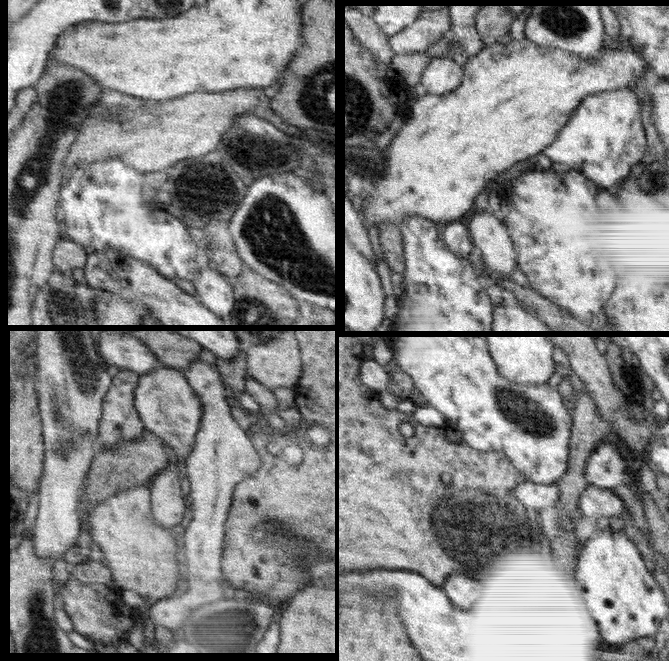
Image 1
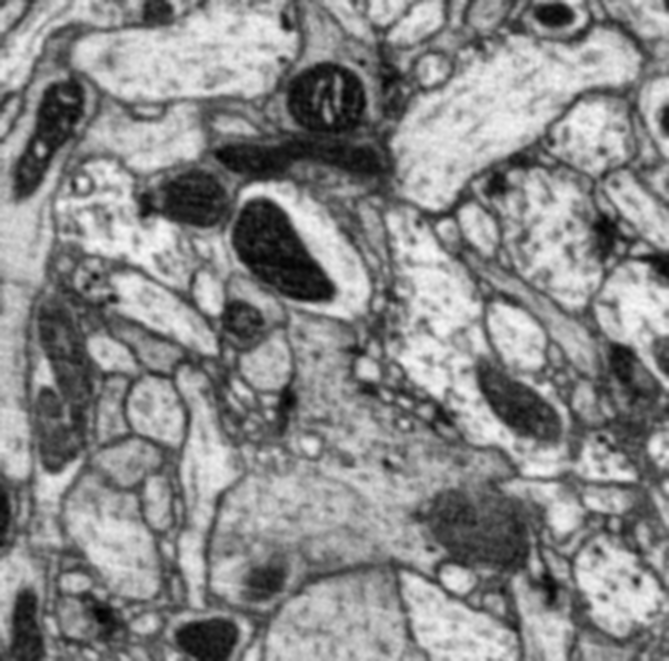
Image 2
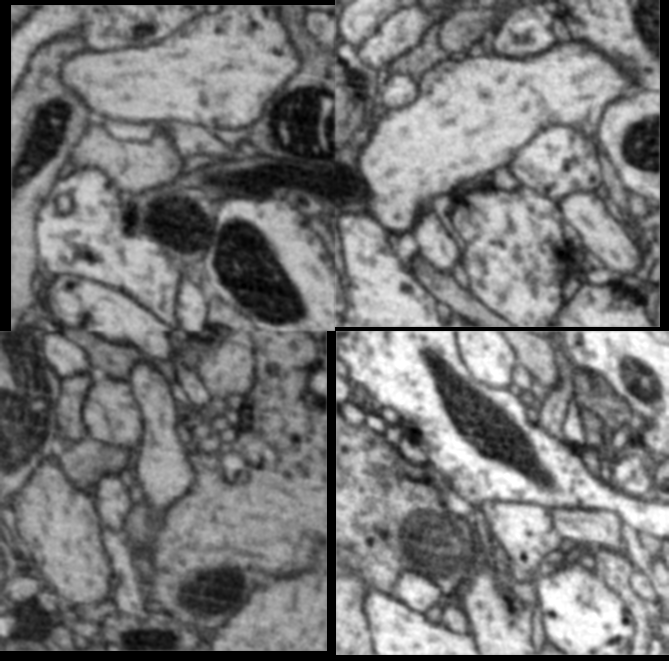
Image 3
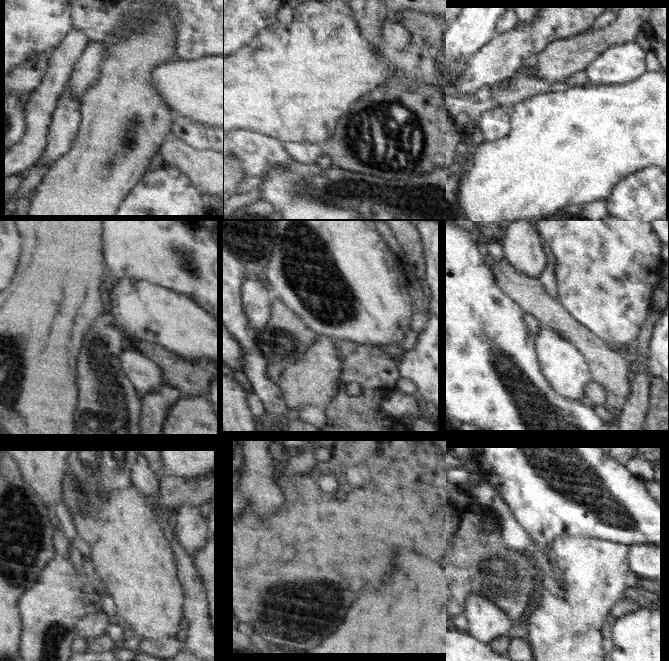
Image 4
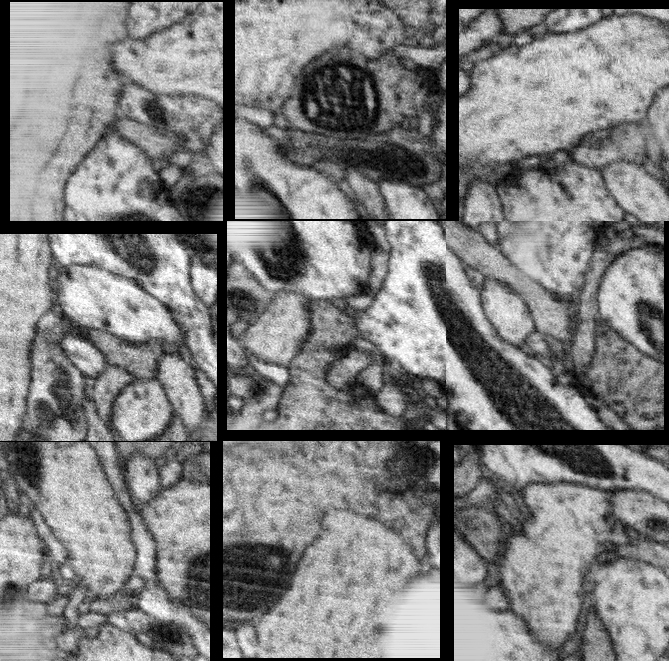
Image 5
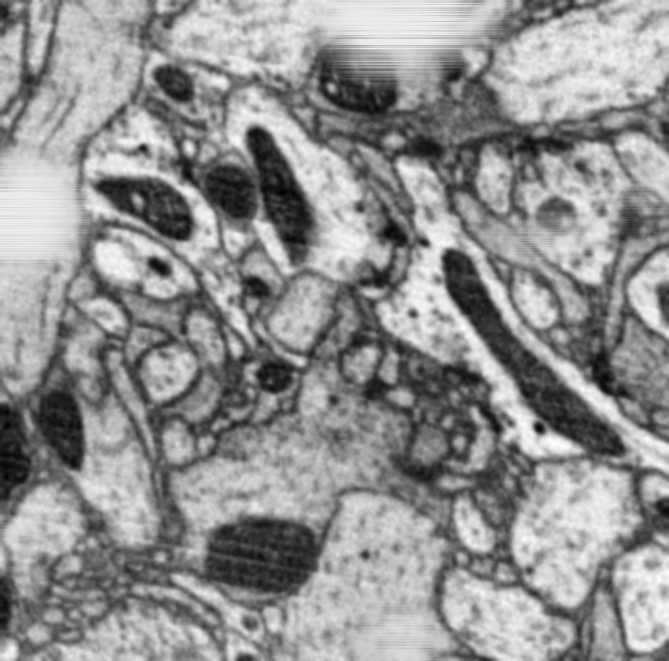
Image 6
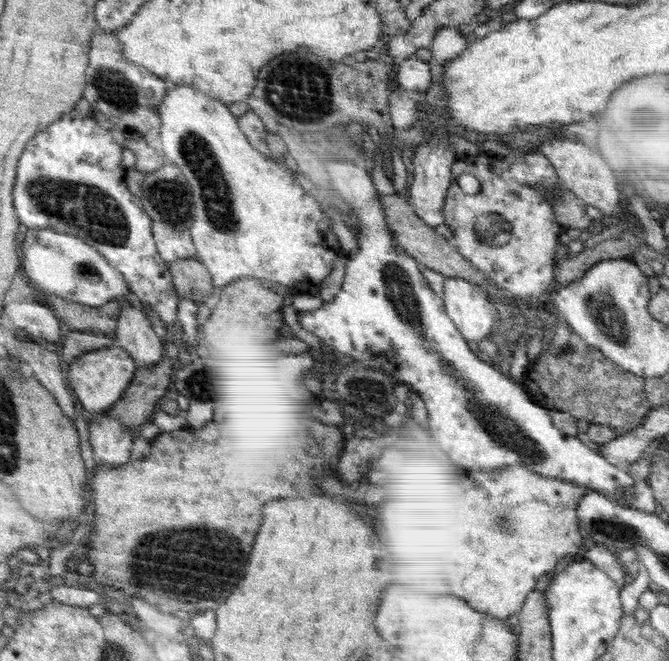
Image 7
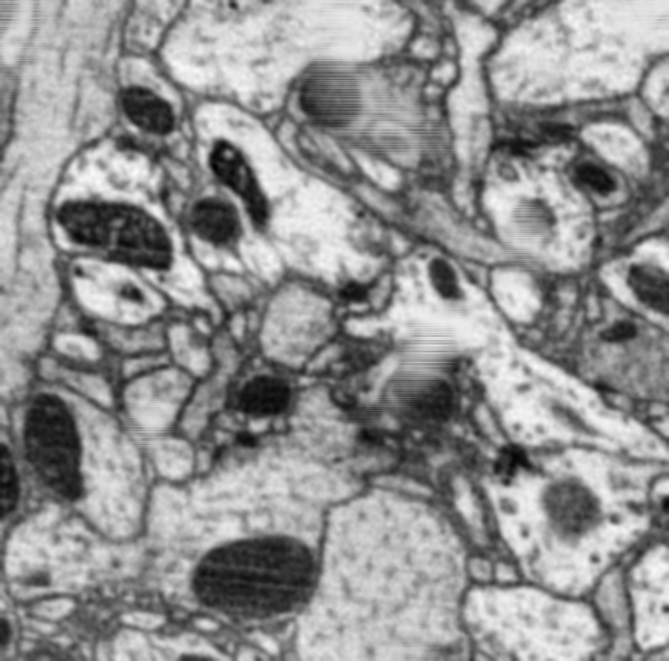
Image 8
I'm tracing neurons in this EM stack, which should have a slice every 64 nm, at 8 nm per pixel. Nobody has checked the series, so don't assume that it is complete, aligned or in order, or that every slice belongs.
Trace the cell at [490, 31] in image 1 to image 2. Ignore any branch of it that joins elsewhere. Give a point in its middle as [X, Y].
[489, 11]

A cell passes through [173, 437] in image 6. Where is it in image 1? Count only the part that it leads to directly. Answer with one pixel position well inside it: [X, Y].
[168, 506]

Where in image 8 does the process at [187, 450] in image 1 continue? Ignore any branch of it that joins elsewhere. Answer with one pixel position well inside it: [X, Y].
[155, 401]

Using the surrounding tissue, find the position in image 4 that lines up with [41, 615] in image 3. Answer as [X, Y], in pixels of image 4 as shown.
[118, 651]

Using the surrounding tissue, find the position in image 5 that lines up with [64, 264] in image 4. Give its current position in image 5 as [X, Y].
[11, 255]

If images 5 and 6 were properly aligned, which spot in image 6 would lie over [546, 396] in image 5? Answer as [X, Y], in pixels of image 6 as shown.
[574, 390]

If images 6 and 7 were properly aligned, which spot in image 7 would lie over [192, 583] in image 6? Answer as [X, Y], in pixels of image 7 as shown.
[124, 591]

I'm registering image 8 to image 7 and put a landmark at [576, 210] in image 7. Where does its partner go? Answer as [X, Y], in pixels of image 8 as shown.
[616, 189]

